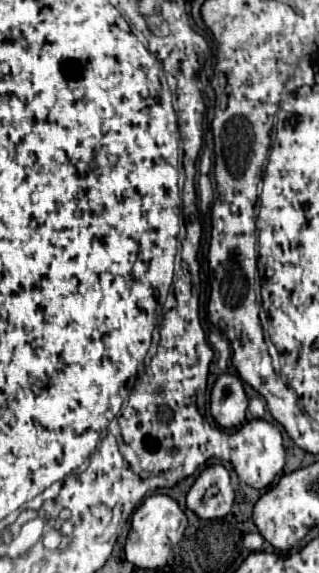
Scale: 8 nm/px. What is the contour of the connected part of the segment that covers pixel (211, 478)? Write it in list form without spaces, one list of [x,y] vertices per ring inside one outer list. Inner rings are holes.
[[[221,464],[207,466],[187,494],[187,508],[199,518],[223,518],[229,514],[235,500],[235,492],[229,480],[229,472]]]

